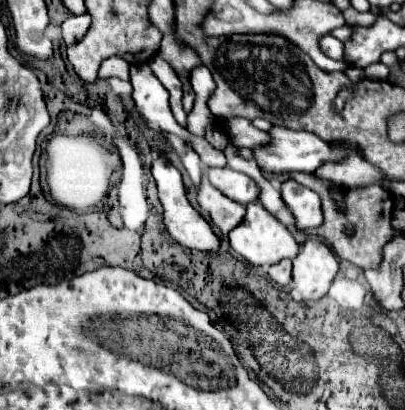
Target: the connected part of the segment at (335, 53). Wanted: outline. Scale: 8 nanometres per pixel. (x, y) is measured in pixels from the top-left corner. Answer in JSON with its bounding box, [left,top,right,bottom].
[321,35,345,61]

